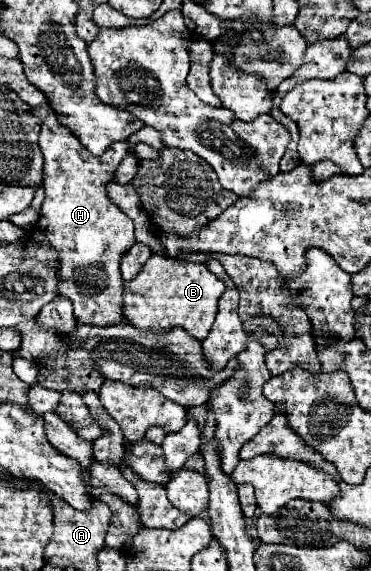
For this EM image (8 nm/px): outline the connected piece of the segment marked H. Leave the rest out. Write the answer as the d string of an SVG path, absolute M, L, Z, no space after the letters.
M32 109L32 115L42 119L40 129L40 149L44 153L44 203L38 223L32 229L32 239L50 243L58 251L60 257L60 295L70 299L74 305L74 317L78 325L116 325L122 323L122 275L120 275L120 259L124 253L136 243L134 239L134 223L106 197L106 185L114 179L114 169L122 163L122 157L128 153L126 143L112 145L104 155L94 157L82 149L82 143L58 123L58 117L48 109Z

